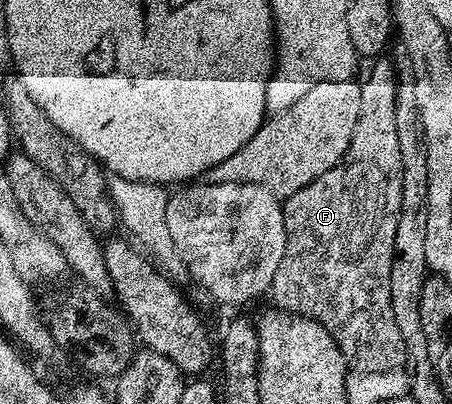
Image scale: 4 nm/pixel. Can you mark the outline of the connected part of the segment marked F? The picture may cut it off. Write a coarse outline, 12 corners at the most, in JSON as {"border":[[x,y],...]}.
{"border":[[397,71],[360,83],[335,168],[284,199],[272,305],[357,370],[405,364]]}

